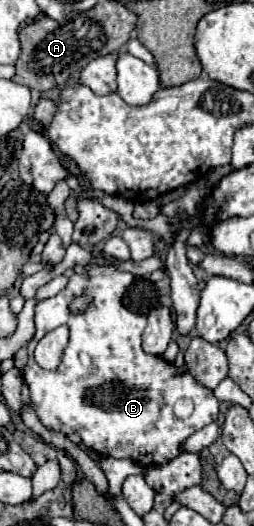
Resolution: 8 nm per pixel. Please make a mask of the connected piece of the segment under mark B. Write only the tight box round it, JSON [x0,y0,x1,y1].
[23,263,219,467]

